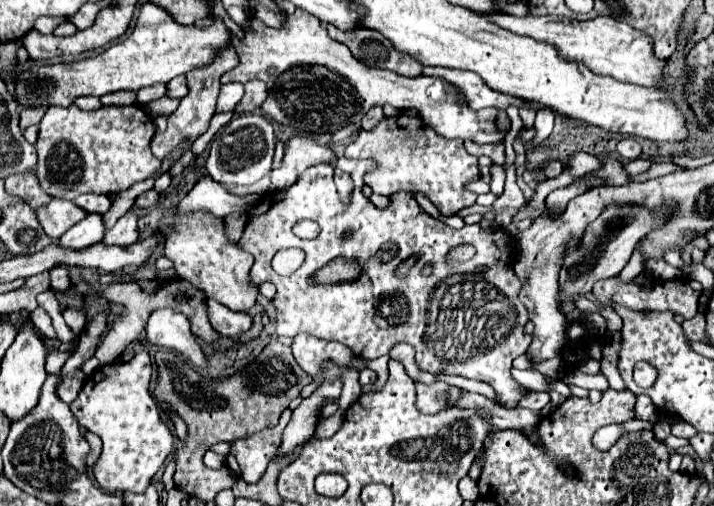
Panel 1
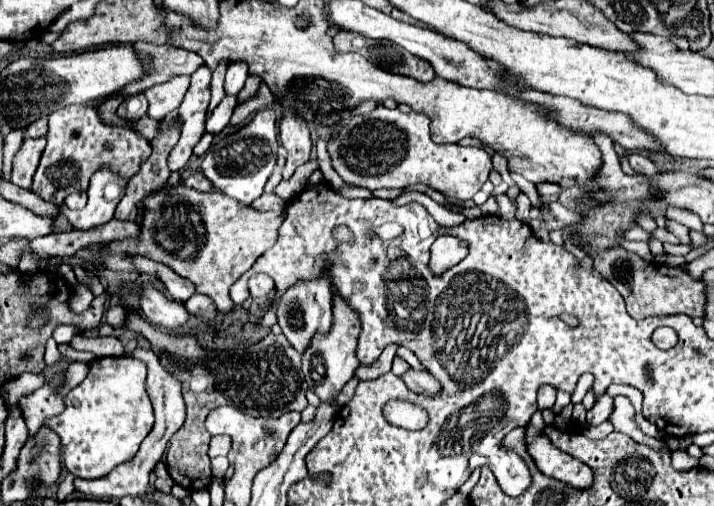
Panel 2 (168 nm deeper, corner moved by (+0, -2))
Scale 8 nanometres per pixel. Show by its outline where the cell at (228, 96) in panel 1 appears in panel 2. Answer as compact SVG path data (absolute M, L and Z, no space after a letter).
M233 63L229 69L227 69L227 77L225 77L225 93L227 95L237 95L241 89L243 89L243 83L247 79L247 65L243 63Z

